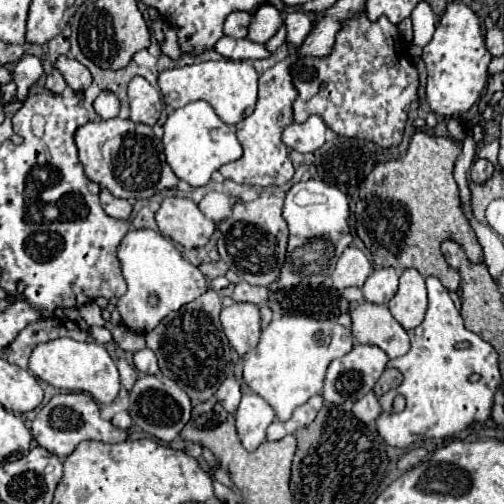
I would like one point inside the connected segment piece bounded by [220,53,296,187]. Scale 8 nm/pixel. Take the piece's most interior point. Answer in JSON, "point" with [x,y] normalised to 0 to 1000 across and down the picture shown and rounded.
{"point":[526,321]}

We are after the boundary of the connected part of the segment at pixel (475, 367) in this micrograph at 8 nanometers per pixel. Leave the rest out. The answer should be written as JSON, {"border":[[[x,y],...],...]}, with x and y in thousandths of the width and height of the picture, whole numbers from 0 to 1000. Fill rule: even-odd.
{"border":[[[849,550],[845,565],[853,605],[841,637],[810,657],[817,677],[813,696],[770,716],[770,728],[786,728],[802,744],[802,756],[754,788],[758,819],[746,831],[746,851],[758,871],[794,891],[813,887],[825,871],[889,867],[921,855],[937,839],[964,835],[976,819],[980,780],[996,760],[984,692],[921,649],[917,625],[901,609],[889,573],[865,550]],[[905,681],[933,681],[933,688],[913,692]],[[937,740],[948,740],[952,756],[933,760],[929,748]],[[786,784],[802,784],[806,792],[806,812],[798,819],[774,819],[774,804]]]}

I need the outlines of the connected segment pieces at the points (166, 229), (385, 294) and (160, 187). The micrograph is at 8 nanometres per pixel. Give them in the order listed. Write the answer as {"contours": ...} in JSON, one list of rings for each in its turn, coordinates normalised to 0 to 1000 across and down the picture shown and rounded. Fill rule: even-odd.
{"contours":[[[[325,391],[310,419],[310,442],[321,466],[369,494],[405,490],[425,462],[425,438],[405,431],[393,407],[369,391]]],[[[782,530],[746,534],[722,562],[722,593],[734,601],[770,601],[790,577],[790,546]]],[[[198,236],[179,240],[147,264],[159,323],[179,359],[214,375],[226,391],[242,395],[298,395],[306,383],[345,375],[353,351],[329,323],[321,284],[302,264],[302,252],[262,244],[258,236]]]]}

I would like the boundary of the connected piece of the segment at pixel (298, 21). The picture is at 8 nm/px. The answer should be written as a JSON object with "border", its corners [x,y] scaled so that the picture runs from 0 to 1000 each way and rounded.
{"border":[[[571,22],[563,50],[567,50],[567,81],[575,89],[599,89],[599,81],[619,58],[619,38],[603,22]]]}

